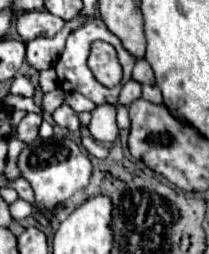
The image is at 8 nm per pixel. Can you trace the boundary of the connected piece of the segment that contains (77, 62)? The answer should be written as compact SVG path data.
M92 17L86 25L78 27L76 31L72 31L72 33L68 35L68 39L66 39L66 49L64 49L64 53L60 55L58 63L54 65L54 67L56 67L56 73L58 73L58 85L60 85L64 91L68 91L68 93L72 93L72 91L82 93L84 97L92 99L96 105L114 103L114 101L118 99L118 93L120 93L122 85L116 85L116 87L112 87L112 89L106 89L106 87L98 85L98 81L92 77L92 71L86 67L86 59L88 59L88 53L90 53L90 45L92 45L92 41L96 41L96 39L110 43L110 45L118 51L118 59L120 59L120 65L122 65L122 69L124 69L122 85L124 85L126 81L130 81L130 75L132 75L132 69L134 69L134 63L136 63L134 57L132 57L130 53L126 53L126 49L120 45L118 37L114 37L114 35L106 29L106 25L104 25L104 21L102 21L100 17Z

